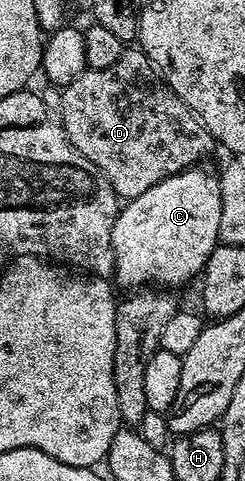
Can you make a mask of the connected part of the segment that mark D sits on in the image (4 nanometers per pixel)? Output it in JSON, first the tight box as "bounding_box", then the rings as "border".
{"bounding_box":[61,46,217,201],"border":[[[138,46],[128,47],[113,62],[113,66],[105,66],[105,70],[88,68],[78,76],[72,84],[63,88],[63,119],[61,121],[65,134],[71,145],[82,156],[89,158],[97,170],[107,175],[116,196],[124,201],[137,198],[137,194],[145,194],[149,186],[157,186],[170,176],[196,167],[214,148],[217,142],[209,134],[209,130],[195,117],[195,112],[173,94],[173,90],[156,72],[151,60]]]}

